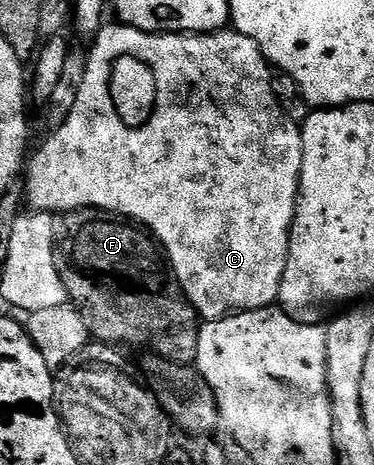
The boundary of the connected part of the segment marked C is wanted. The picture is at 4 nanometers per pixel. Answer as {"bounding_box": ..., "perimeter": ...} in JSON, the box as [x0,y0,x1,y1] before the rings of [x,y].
{"bounding_box":[27,24,303,320],"perimeter":[[[118,24],[119,26],[104,25],[99,30],[97,37],[94,39],[95,47],[91,50],[91,59],[87,62],[87,68],[83,72],[84,82],[81,84],[80,96],[77,104],[73,107],[67,122],[62,127],[56,129],[51,135],[52,138],[34,154],[29,162],[29,170],[31,172],[27,178],[27,198],[31,201],[30,209],[32,211],[51,212],[49,210],[63,210],[62,212],[70,212],[73,210],[110,210],[112,214],[120,215],[128,220],[134,220],[136,223],[142,224],[158,241],[161,243],[169,261],[172,270],[179,278],[179,283],[183,285],[183,291],[187,293],[187,299],[195,305],[195,310],[199,314],[200,319],[214,320],[217,318],[225,318],[228,314],[233,314],[241,310],[262,310],[270,307],[272,303],[279,297],[279,289],[281,288],[281,280],[285,276],[285,268],[287,267],[287,257],[291,251],[293,241],[293,227],[295,224],[295,205],[299,203],[299,177],[301,176],[301,168],[303,167],[303,132],[300,123],[295,122],[283,110],[283,105],[279,102],[279,97],[275,94],[275,78],[273,77],[273,67],[267,61],[267,57],[263,55],[262,46],[257,45],[249,36],[239,33],[234,28],[224,28],[214,31],[210,34],[150,34],[144,30],[138,30],[135,26],[126,24]]]}

